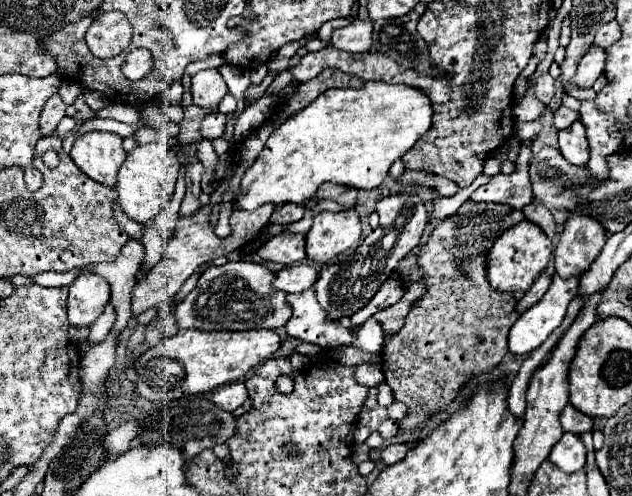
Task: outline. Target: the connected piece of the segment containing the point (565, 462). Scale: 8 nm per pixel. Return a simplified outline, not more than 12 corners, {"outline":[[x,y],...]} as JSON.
{"outline":[[563,434],[551,448],[563,472],[585,466],[587,450],[577,434]]}

